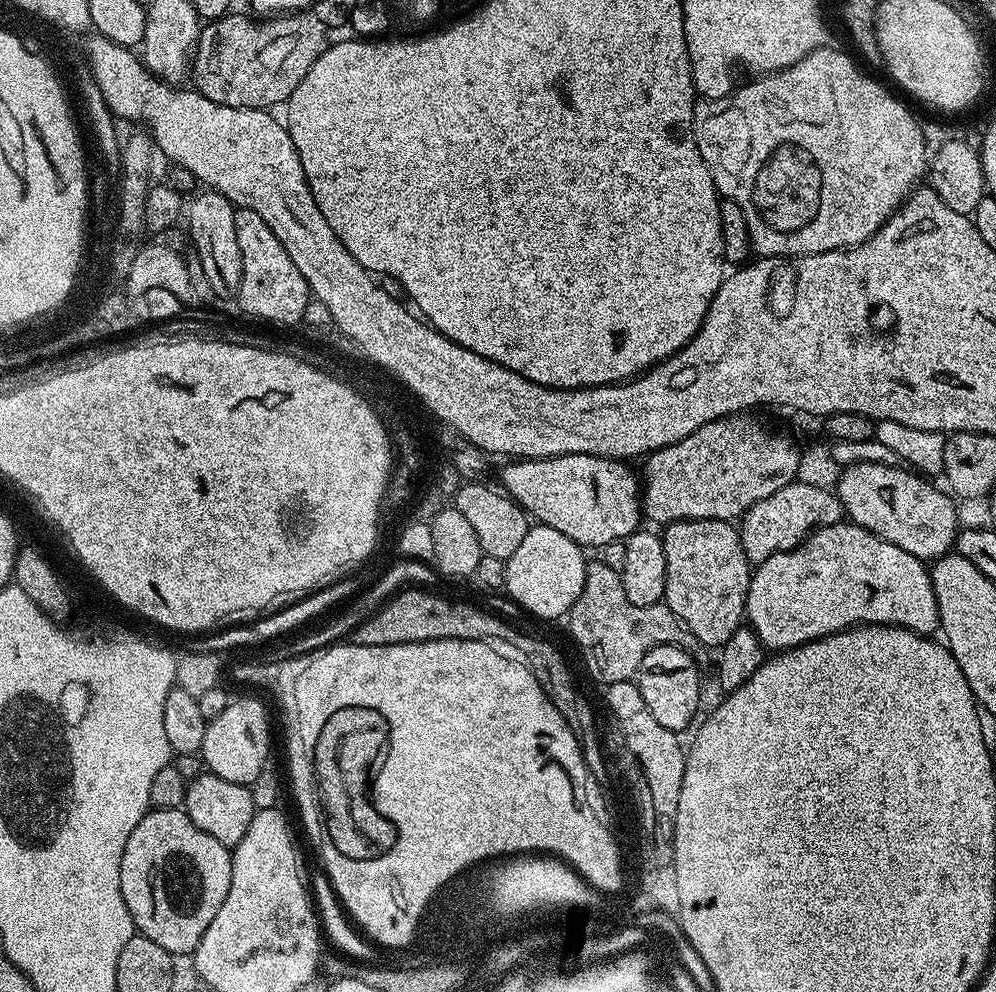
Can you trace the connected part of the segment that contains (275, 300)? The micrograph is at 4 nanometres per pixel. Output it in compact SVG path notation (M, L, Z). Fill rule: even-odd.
M236 208L236 233L238 234L238 250L242 250L242 282L238 293L238 301L252 316L260 320L269 320L272 324L300 324L304 318L304 311L310 299L308 283L302 274L298 274L298 266L290 262L290 254L282 250L282 242L274 238L270 226L254 214L254 210Z

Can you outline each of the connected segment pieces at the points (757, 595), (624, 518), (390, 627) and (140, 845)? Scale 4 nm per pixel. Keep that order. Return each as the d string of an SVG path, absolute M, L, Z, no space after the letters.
M851 522L819 527L797 548L776 552L755 565L748 591L746 620L768 650L801 648L806 642L858 624L893 624L920 636L935 633L940 626L932 574L925 561L914 558L914 554L906 554L906 550L898 550L898 546L890 542L879 540L870 534L870 530Z
M570 454L544 460L513 459L500 472L499 487L521 505L533 521L550 526L581 546L624 540L641 527L642 484L623 460Z
M400 590L395 593L387 602L380 605L367 620L363 620L358 627L350 633L350 640L353 644L361 644L362 646L390 646L391 644L413 644L414 642L422 642L423 640L479 640L481 633L487 635L489 633L496 634L500 632L505 634L508 630L504 621L500 621L498 617L491 616L488 612L475 612L472 608L463 608L460 604L451 604L450 601L444 601L440 596L431 596L428 592L404 592L408 590Z
M153 807L142 822L134 826L130 838L126 838L126 850L122 850L120 867L120 885L126 910L130 910L135 931L150 938L150 942L158 942L158 946L174 958L191 957L195 953L198 942L202 942L202 934L206 934L206 926L210 926L210 922L214 922L214 914L222 910L231 881L231 851L222 846L222 842L197 830L183 807Z

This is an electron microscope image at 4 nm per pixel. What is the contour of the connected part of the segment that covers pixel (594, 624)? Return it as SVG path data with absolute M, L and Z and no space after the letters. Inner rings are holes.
M599 558L588 560L582 592L568 612L566 623L573 642L580 647L580 656L589 674L601 680L604 686L633 679L642 666L642 658L658 646L669 644L690 653L695 653L698 648L694 634L690 634L667 604L634 606L634 602L626 598L626 590L622 590L620 574L610 570L610 566Z

